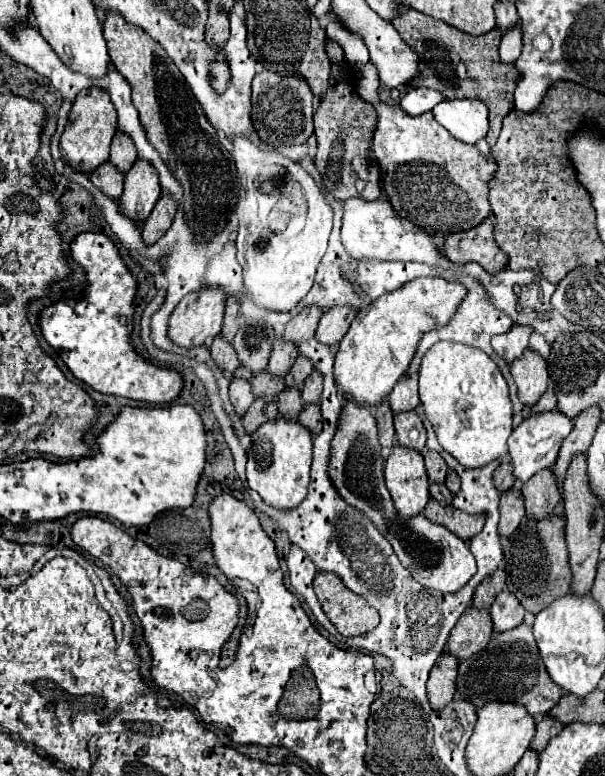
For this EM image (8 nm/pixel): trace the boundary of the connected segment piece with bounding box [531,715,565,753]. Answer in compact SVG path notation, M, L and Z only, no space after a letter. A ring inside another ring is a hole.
M543 715L543 719L537 723L537 733L535 733L533 741L531 741L531 749L535 749L537 753L541 753L547 747L549 739L553 739L555 735L559 735L563 727L565 725L563 723L557 723L555 717Z

